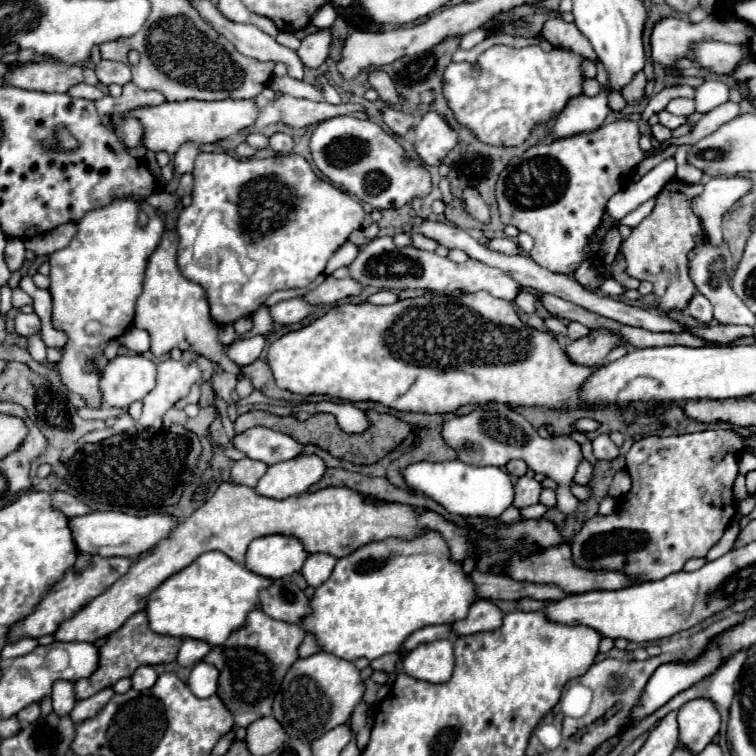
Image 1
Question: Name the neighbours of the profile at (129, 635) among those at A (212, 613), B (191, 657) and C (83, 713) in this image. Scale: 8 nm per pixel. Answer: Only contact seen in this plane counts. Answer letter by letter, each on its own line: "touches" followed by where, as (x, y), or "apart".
A: touches (159, 632)
B: touches (178, 649)
C: touches (94, 693)

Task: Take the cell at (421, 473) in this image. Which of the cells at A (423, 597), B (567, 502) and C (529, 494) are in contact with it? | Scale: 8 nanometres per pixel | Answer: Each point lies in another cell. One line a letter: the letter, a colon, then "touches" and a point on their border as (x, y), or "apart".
A: apart
B: touches (479, 465)
C: touches (514, 494)

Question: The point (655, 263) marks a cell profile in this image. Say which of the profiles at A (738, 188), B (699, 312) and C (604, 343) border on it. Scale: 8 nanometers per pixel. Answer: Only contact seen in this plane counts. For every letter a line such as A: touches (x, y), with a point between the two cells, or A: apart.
A: touches (695, 213)
B: touches (689, 300)
C: apart

